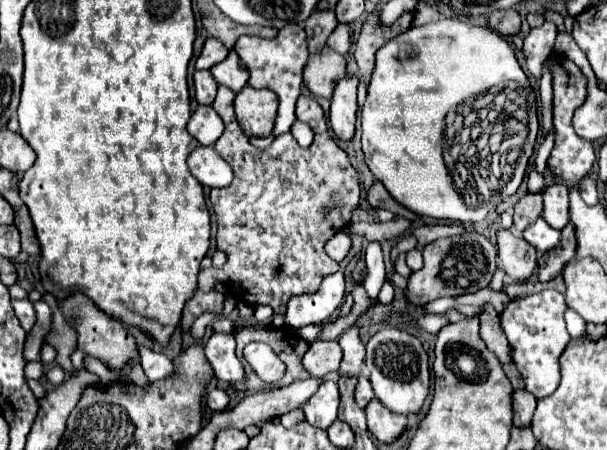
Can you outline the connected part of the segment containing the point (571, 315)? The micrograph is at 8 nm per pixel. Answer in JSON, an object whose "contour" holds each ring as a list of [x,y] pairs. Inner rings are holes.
{"contour":[[[573,309],[565,311],[565,321],[567,321],[567,331],[571,333],[571,337],[581,337],[581,331],[585,331],[585,321]]]}

